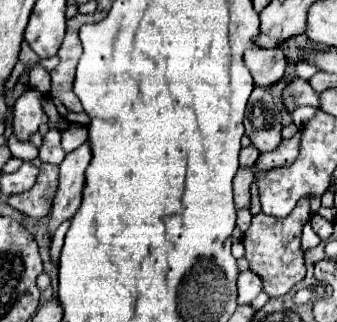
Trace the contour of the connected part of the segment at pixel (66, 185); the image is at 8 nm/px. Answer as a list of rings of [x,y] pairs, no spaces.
[[[82,144],[74,152],[66,154],[64,162],[60,164],[60,178],[58,190],[50,208],[50,222],[48,222],[48,236],[52,238],[58,226],[64,220],[70,220],[82,202],[82,186],[84,186],[84,172],[92,160],[92,152],[88,144]]]

